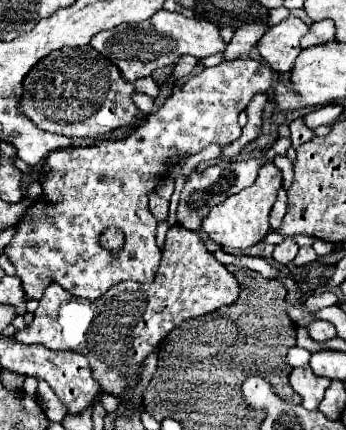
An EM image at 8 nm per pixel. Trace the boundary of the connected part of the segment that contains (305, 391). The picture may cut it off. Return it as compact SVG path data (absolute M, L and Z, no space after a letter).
M310 366L294 368L290 372L290 384L302 396L302 406L312 410L312 394L316 394L316 386L318 386L318 376L314 376L312 368Z

